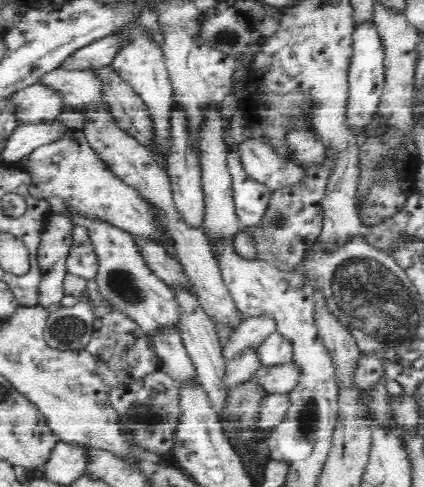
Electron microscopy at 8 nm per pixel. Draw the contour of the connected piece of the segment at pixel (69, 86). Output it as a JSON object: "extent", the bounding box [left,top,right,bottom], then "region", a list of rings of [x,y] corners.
{"extent":[35,67,102,110],"region":[[[56,67],[44,71],[35,83],[54,90],[62,98],[62,103],[72,109],[81,110],[84,103],[102,98],[98,89],[98,78],[94,78],[94,74],[90,74],[88,70]]]}

